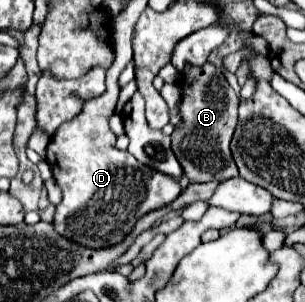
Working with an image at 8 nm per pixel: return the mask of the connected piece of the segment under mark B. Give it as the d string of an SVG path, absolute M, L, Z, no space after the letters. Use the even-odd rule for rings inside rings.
M205 63L203 67L187 67L177 83L183 89L183 103L181 103L183 125L173 131L171 141L173 141L173 153L183 167L183 173L191 183L207 183L213 179L225 181L237 177L237 165L229 149L237 125L237 107L239 107L237 93L231 89L221 69L213 67L211 63ZM203 157L205 157L205 169L203 169Z

